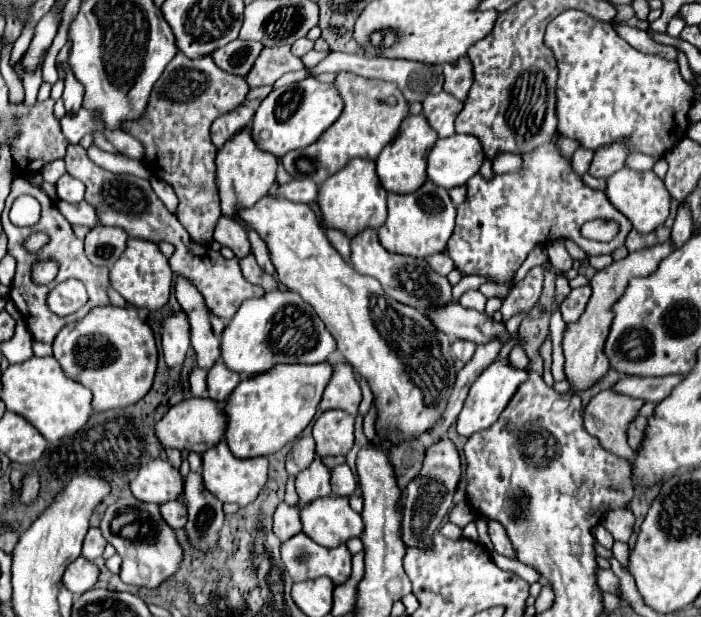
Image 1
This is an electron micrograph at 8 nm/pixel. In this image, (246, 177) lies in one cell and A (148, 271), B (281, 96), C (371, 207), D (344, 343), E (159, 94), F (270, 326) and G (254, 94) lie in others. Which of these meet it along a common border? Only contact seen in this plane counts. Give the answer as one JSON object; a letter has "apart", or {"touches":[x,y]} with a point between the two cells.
{"A":"apart","B":{"touches":[258,146]},"C":"apart","D":{"touches":[253,205]},"E":{"touches":[217,183]},"F":"apart","G":"apart"}

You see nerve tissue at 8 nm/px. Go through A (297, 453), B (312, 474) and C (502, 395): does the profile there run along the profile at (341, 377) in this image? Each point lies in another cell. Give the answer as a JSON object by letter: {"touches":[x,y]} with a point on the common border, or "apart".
{"A":"apart","B":"apart","C":"apart"}

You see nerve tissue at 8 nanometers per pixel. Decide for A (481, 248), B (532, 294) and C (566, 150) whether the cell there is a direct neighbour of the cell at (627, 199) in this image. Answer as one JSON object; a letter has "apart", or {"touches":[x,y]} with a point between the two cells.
{"A":{"touches":[618,209]},"B":"apart","C":"apart"}

